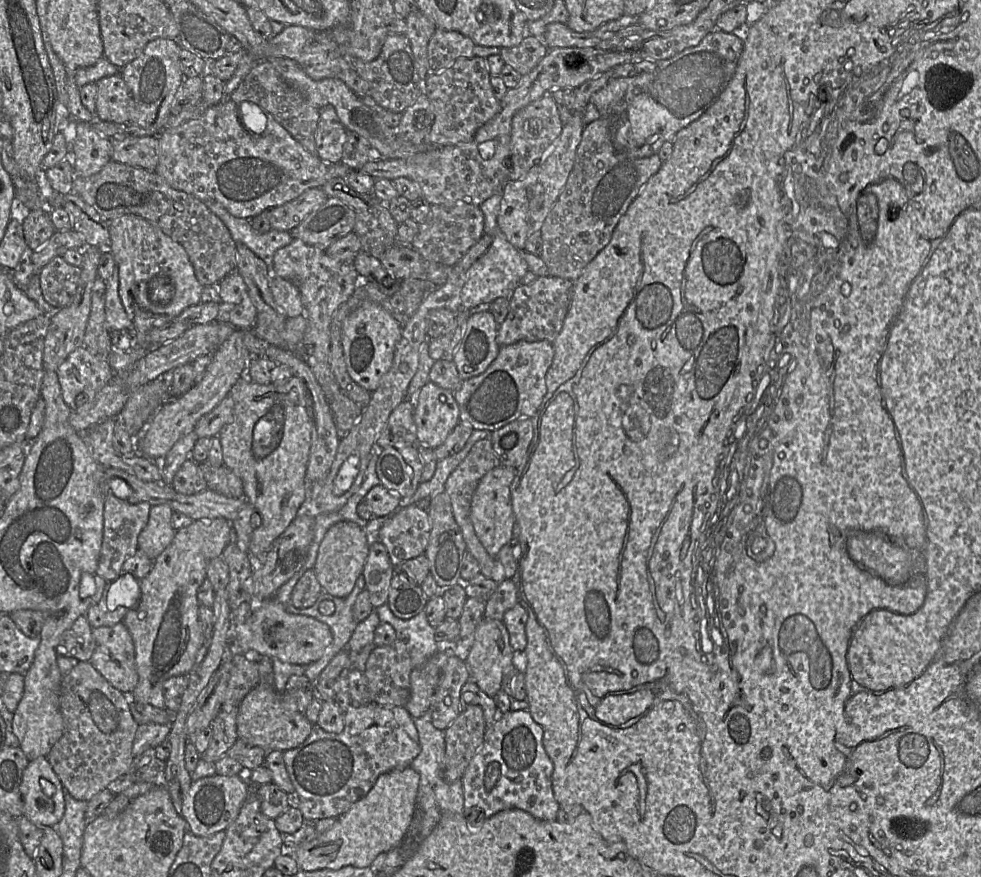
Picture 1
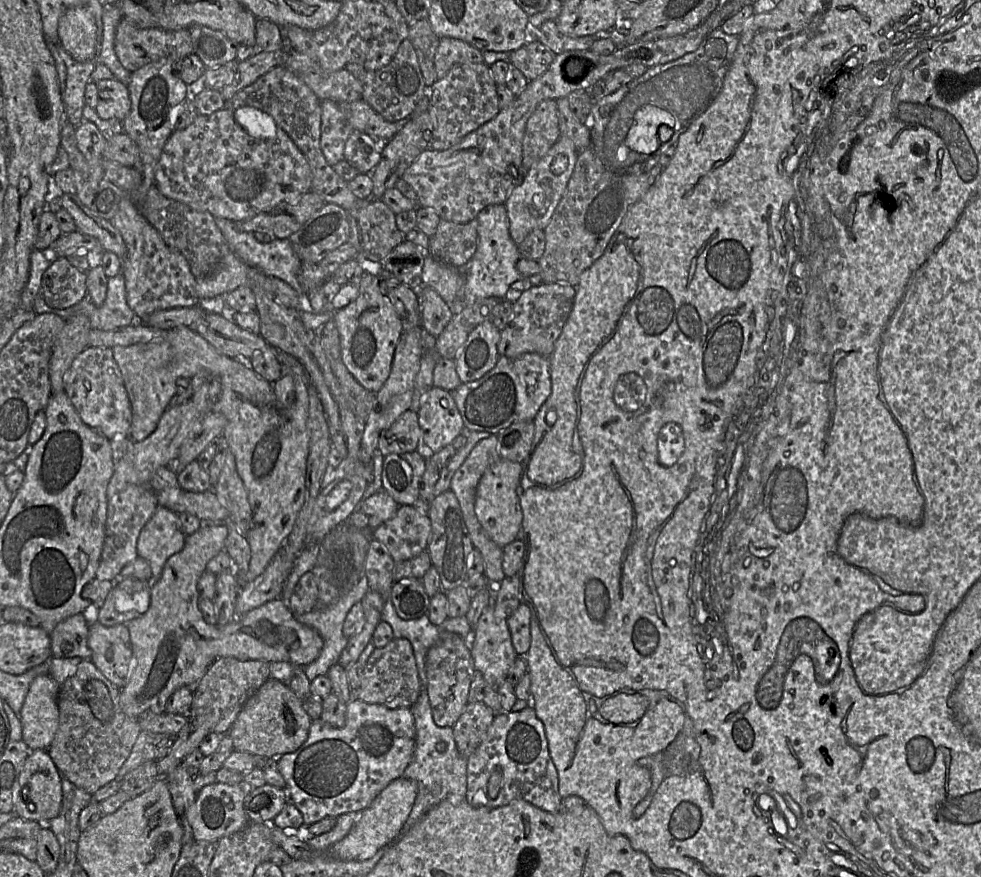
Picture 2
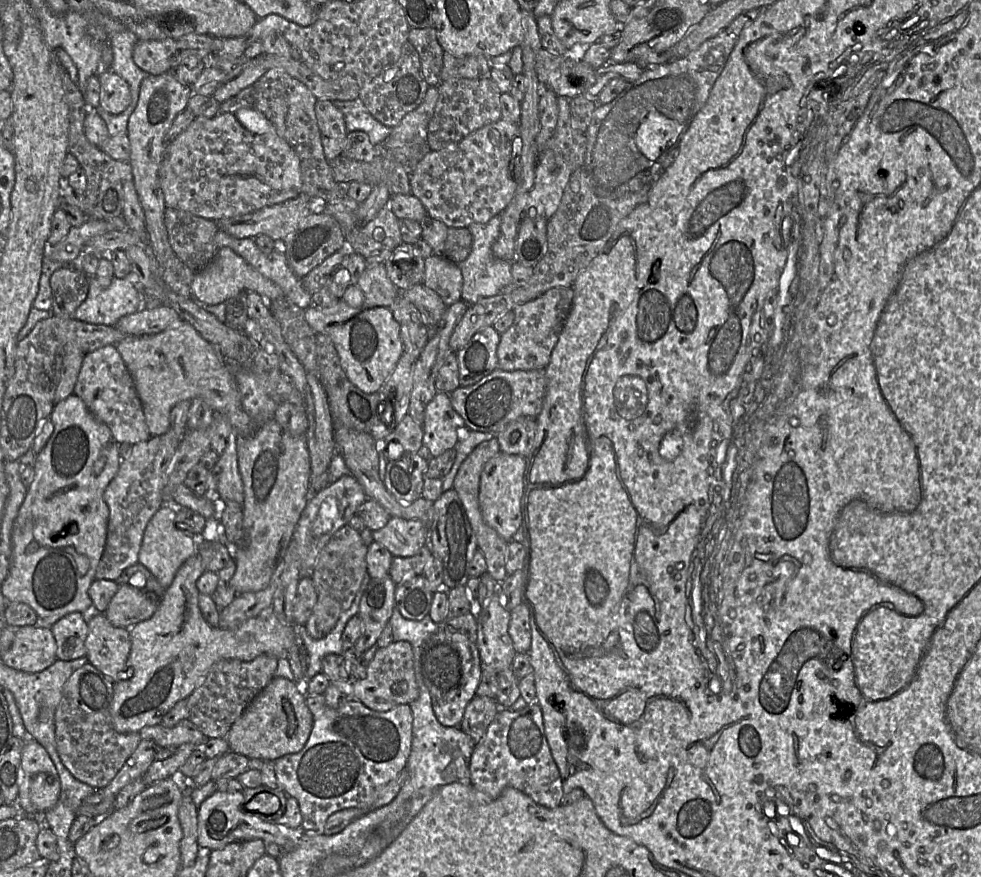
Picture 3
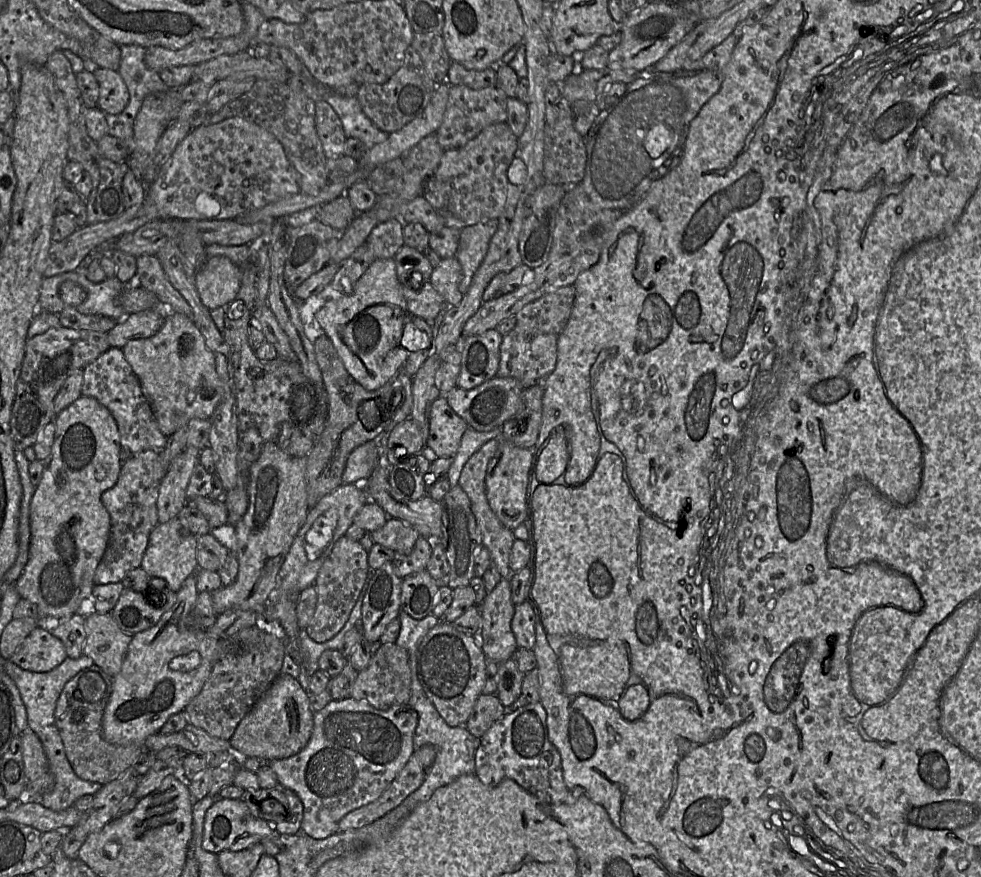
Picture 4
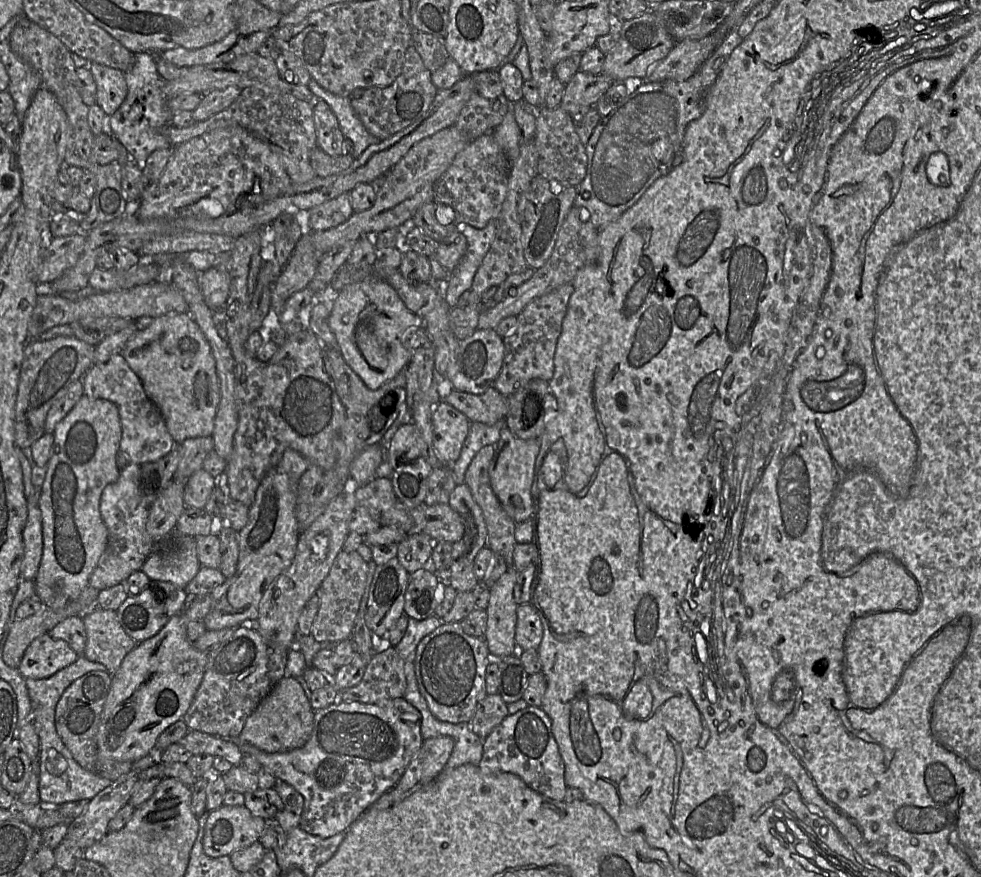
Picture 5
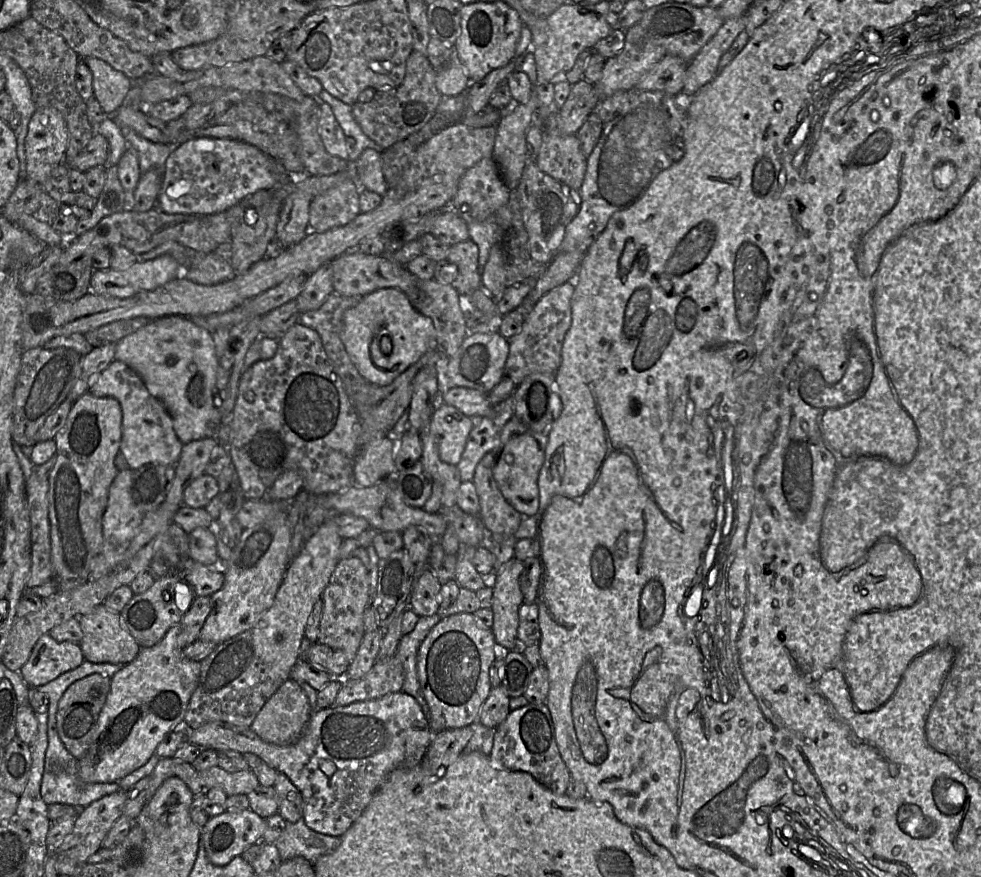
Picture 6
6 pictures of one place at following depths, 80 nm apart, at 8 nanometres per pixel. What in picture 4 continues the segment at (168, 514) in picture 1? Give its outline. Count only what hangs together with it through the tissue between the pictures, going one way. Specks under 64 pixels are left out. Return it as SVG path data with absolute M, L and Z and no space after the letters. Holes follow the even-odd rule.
M178 517L172 518L166 523L158 523L149 535L141 568L149 577L162 578L170 590L178 591L184 580L195 574L198 569L197 537L182 525Z

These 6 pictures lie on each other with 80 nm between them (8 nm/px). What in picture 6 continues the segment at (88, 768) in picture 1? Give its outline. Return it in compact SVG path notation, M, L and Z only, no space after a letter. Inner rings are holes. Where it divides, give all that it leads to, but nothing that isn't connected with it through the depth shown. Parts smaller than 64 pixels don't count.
M94 673L72 683L62 695L57 708L56 723L58 735L65 748L77 759L87 753L99 714L106 702L111 687L111 678Z

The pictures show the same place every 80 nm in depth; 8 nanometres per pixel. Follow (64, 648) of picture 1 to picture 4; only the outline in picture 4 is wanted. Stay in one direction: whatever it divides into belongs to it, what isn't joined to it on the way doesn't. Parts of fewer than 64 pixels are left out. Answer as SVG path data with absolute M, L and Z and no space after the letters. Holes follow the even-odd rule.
M74 613L66 619L39 619L38 626L47 628L61 640L67 657L78 658L83 654L83 646L87 636L85 620L84 615Z

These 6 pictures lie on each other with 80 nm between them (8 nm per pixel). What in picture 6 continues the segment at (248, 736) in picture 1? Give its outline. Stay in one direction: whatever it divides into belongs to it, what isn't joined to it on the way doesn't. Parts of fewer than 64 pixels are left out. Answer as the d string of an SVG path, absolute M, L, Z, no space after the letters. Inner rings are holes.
M289 678L265 702L249 728L265 742L290 745L302 736L312 713L306 694L298 682Z

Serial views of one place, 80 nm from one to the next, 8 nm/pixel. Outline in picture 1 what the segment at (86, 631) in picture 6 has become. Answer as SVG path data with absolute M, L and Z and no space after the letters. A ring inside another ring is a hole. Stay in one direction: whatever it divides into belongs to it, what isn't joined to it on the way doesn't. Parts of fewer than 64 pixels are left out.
M119 622L113 626L92 628L92 634L95 640L95 650L89 662L112 686L125 695L130 695L139 680L135 646L130 632L122 622Z

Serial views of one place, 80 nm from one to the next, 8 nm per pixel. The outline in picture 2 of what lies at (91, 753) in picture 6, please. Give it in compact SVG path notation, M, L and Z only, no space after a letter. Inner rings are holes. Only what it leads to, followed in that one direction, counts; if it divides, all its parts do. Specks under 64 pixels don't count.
M226 522L202 525L196 532L186 535L183 549L167 559L161 576L151 583L148 610L125 623L132 649L127 682L120 689L120 706L126 715L137 718L143 712L164 713L171 694L182 686L196 685L211 664L219 658L283 661L305 667L320 654L323 647L322 637L313 628L300 623L287 607L287 602L281 598L254 608L224 626L209 625L204 621L198 607L197 582L206 571L208 561L224 550L227 535Z

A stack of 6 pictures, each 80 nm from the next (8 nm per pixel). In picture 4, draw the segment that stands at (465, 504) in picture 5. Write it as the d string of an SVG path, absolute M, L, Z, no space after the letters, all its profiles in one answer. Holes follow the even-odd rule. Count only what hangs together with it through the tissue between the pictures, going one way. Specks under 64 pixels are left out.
M456 485L444 496L442 500L443 516L442 516L442 534L439 541L434 543L442 543L445 547L446 557L449 564L449 572L447 575L447 585L451 589L469 586L474 576L474 558L477 551L482 547L482 536L477 527L475 516L471 510L471 503L467 494L463 489Z

